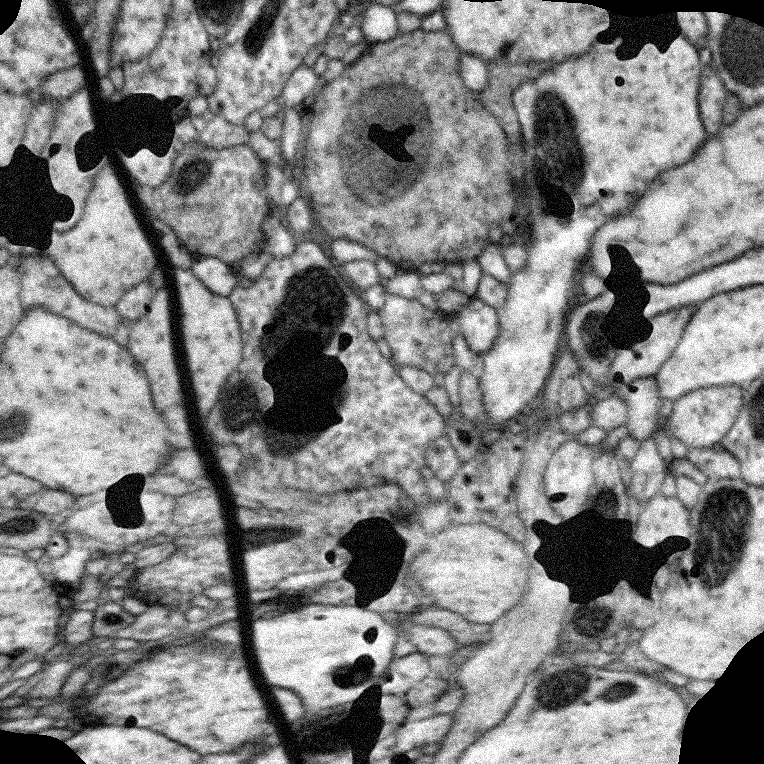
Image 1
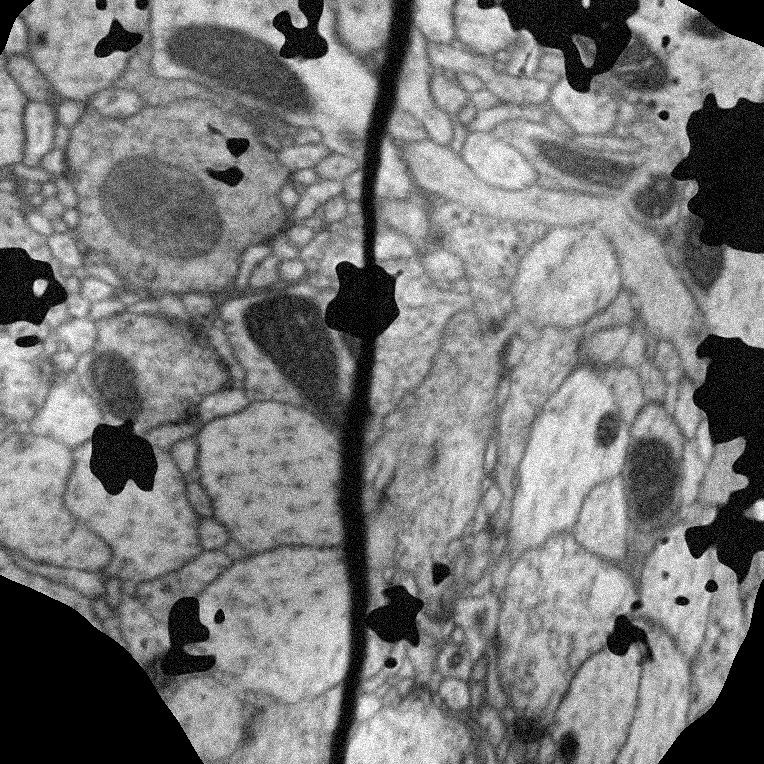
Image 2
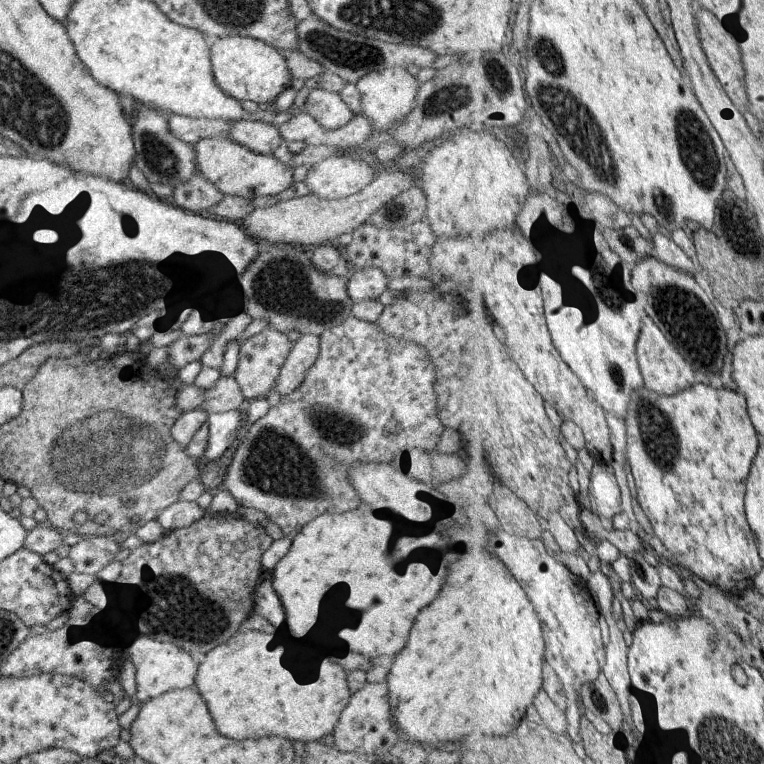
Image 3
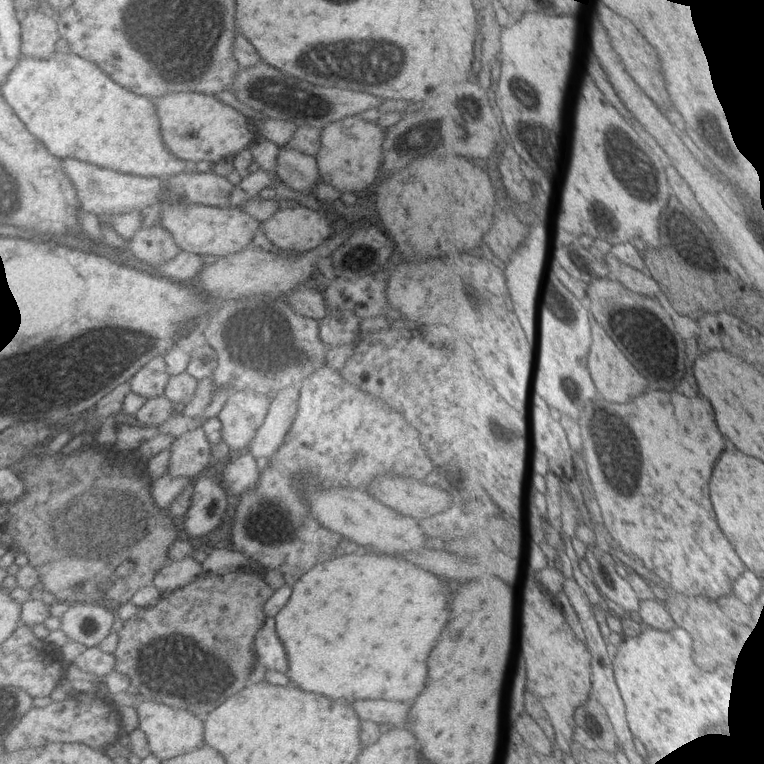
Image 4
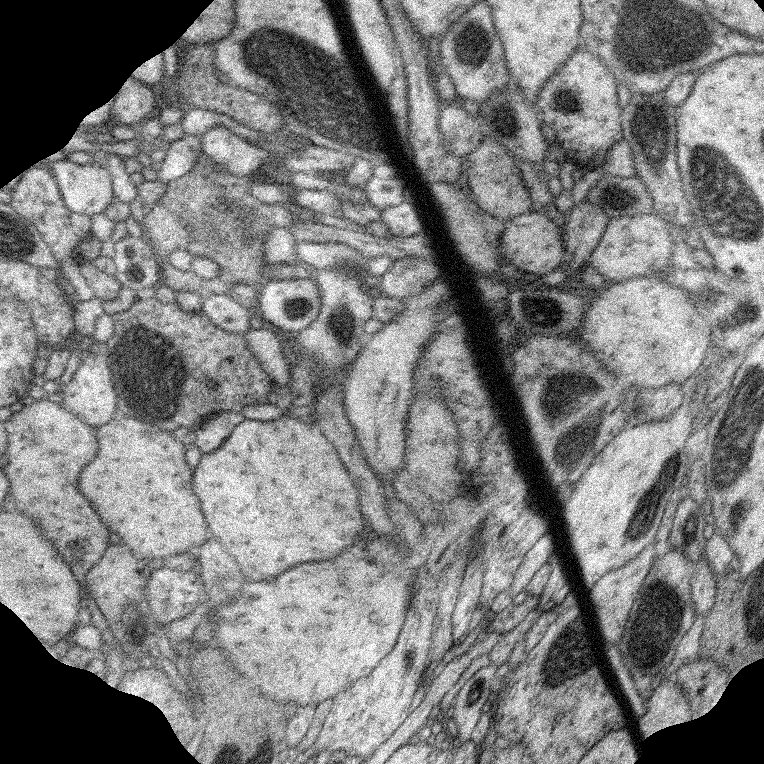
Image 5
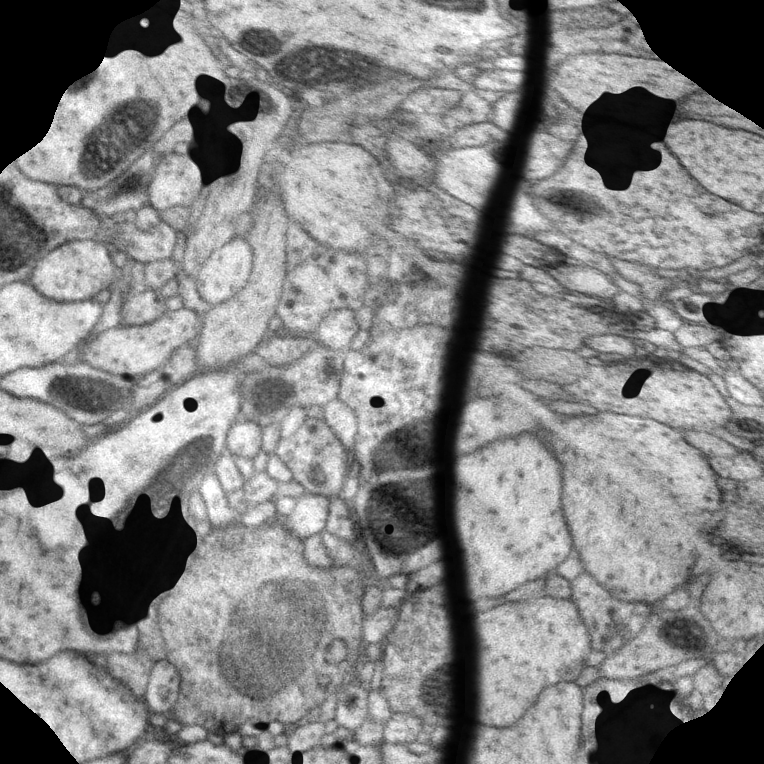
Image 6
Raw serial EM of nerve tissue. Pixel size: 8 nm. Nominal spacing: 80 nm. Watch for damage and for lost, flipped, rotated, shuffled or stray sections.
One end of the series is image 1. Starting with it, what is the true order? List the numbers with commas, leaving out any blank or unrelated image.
1, 2, 6, 3, 4, 5

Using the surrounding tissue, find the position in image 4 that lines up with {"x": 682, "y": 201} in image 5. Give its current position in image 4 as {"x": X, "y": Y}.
{"x": 332, "y": 99}

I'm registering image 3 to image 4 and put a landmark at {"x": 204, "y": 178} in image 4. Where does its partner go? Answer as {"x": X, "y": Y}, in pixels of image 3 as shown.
{"x": 240, "y": 121}

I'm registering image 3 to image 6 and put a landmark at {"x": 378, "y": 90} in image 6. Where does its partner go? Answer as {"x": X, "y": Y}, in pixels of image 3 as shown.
{"x": 588, "y": 171}

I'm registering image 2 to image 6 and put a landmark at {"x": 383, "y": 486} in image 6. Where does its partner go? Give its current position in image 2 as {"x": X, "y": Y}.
{"x": 312, "y": 307}

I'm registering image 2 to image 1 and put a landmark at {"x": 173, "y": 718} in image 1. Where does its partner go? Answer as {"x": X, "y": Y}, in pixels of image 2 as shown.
{"x": 577, "y": 648}

